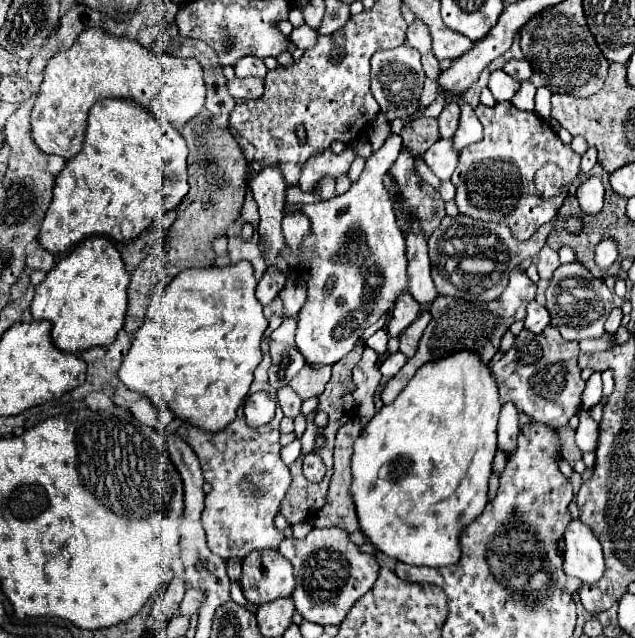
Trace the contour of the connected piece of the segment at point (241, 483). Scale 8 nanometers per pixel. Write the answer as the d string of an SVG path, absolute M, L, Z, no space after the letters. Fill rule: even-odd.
M238 411L236 419L220 433L204 433L190 423L182 423L176 431L192 447L200 459L204 479L212 485L212 491L206 495L202 523L210 551L222 559L244 559L254 549L278 549L278 543L284 539L282 531L274 527L280 501L290 487L290 473L280 459L278 445L278 423L282 417L282 411L276 411L268 425L250 427L244 413Z

